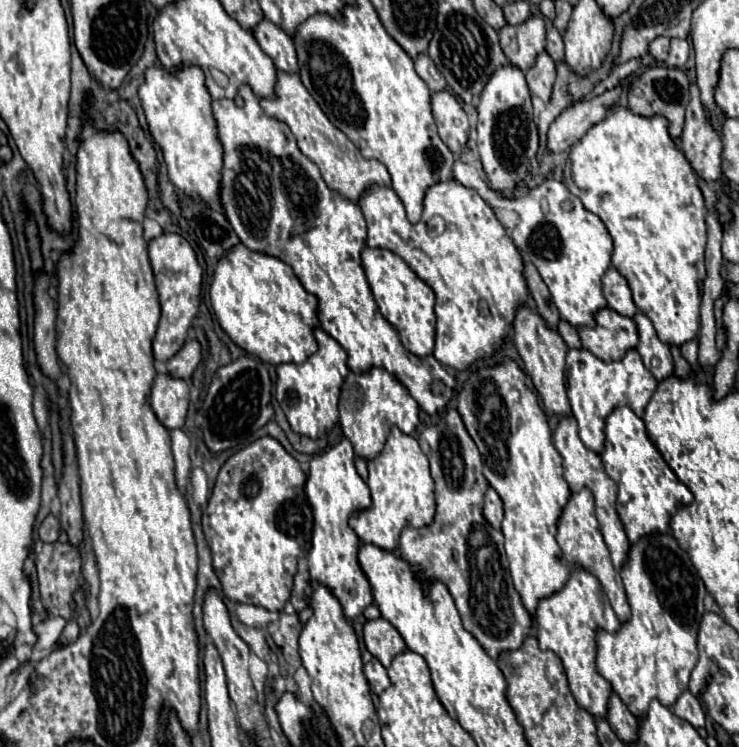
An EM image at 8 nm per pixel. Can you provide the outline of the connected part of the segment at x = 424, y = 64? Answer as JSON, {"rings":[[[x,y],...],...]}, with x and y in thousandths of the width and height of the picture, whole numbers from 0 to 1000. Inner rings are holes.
{"rings":[[[567,71],[567,74],[562,76],[562,95],[564,95],[564,100],[581,114],[583,122],[597,122],[597,119],[605,116],[599,100],[591,95],[586,79],[583,79],[578,71]]]}

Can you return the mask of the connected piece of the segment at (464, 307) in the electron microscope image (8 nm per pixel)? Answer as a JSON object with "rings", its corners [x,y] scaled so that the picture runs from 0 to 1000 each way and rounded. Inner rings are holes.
{"rings":[[[618,240],[586,245],[575,258],[572,288],[562,301],[551,296],[543,266],[537,266],[535,256],[521,248],[499,248],[486,266],[486,277],[497,296],[497,328],[526,333],[540,341],[564,365],[564,371],[589,390],[591,432],[586,475],[594,486],[613,494],[629,494],[635,486],[648,478],[659,478],[681,459],[683,446],[691,443],[697,414],[713,406],[719,398],[705,365],[708,349],[697,325],[683,312],[667,280],[643,253],[624,248]]]}

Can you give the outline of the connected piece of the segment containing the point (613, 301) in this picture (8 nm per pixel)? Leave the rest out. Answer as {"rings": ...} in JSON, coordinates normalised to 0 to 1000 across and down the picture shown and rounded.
{"rings":[[[824,357],[821,365],[816,368],[816,392],[819,392],[819,400],[821,400],[821,408],[835,416],[838,422],[846,422],[846,424],[857,424],[862,411],[854,400],[854,390],[851,390],[851,382],[846,376],[846,371],[832,360],[832,357]]]}

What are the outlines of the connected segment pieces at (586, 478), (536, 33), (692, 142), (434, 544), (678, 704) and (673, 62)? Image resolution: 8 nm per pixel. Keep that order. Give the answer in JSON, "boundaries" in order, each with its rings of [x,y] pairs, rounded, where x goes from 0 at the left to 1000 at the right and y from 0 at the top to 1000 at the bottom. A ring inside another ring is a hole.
{"boundaries":[[[[762,556],[756,561],[756,569],[748,580],[748,596],[754,598],[754,604],[759,606],[762,612],[762,628],[765,628],[765,644],[770,647],[770,655],[773,657],[783,657],[789,652],[800,655],[800,660],[805,663],[805,689],[811,695],[811,703],[813,703],[813,714],[816,714],[816,722],[827,738],[827,748],[829,748],[829,756],[838,762],[843,756],[843,738],[848,738],[848,716],[843,711],[843,703],[838,700],[838,689],[832,684],[832,644],[819,633],[819,622],[811,612],[811,606],[794,601],[783,582],[781,582],[781,564],[775,556]]],[[[719,20],[705,33],[683,33],[675,39],[675,55],[689,84],[713,95],[724,74],[737,66],[737,28],[732,20]]],[[[938,111],[932,116],[935,135],[927,151],[927,170],[922,181],[922,202],[927,205],[930,216],[957,242],[976,240],[976,183],[968,175],[957,146],[949,135],[946,116]]],[[[608,545],[597,561],[567,580],[567,598],[583,620],[589,644],[591,684],[583,703],[570,708],[545,708],[543,746],[556,754],[575,775],[591,775],[605,783],[616,813],[627,829],[627,839],[654,863],[662,880],[673,882],[683,869],[702,869],[719,847],[719,823],[689,772],[686,791],[686,746],[681,735],[681,714],[667,708],[654,687],[654,660],[662,652],[654,639],[654,614],[635,585],[618,548]]],[[[924,925],[922,933],[911,941],[911,954],[927,965],[932,965],[940,976],[954,973],[954,954],[949,946],[949,938],[935,928],[935,925]]],[[[908,52],[908,63],[905,63],[905,76],[900,79],[903,90],[924,90],[930,84],[932,76],[932,60],[927,52]]]]}

